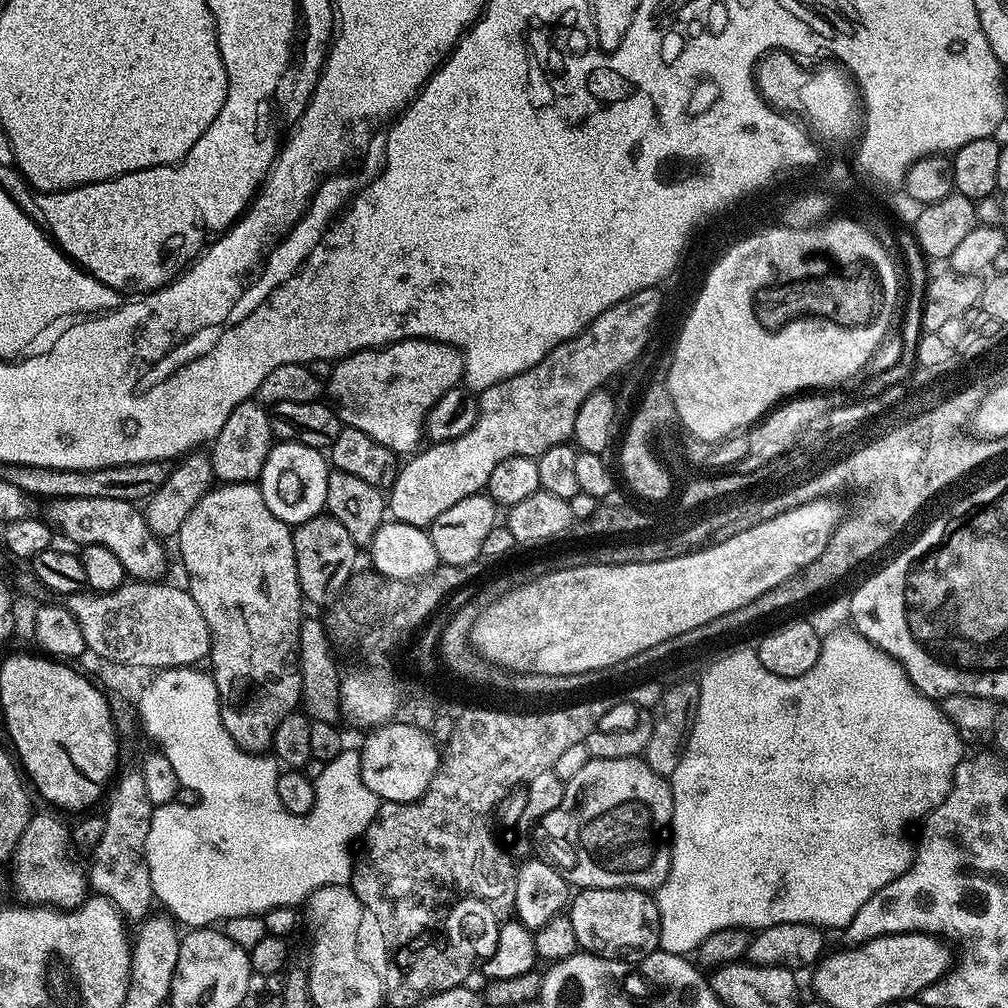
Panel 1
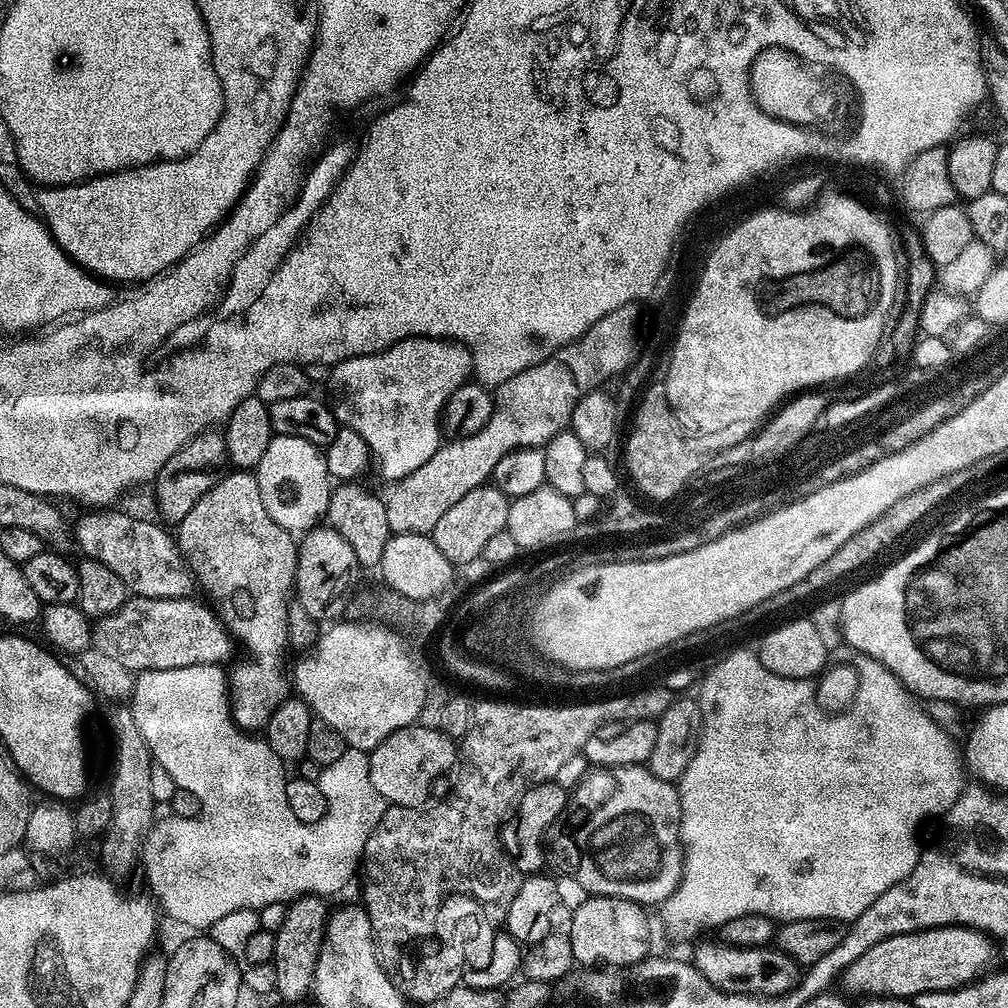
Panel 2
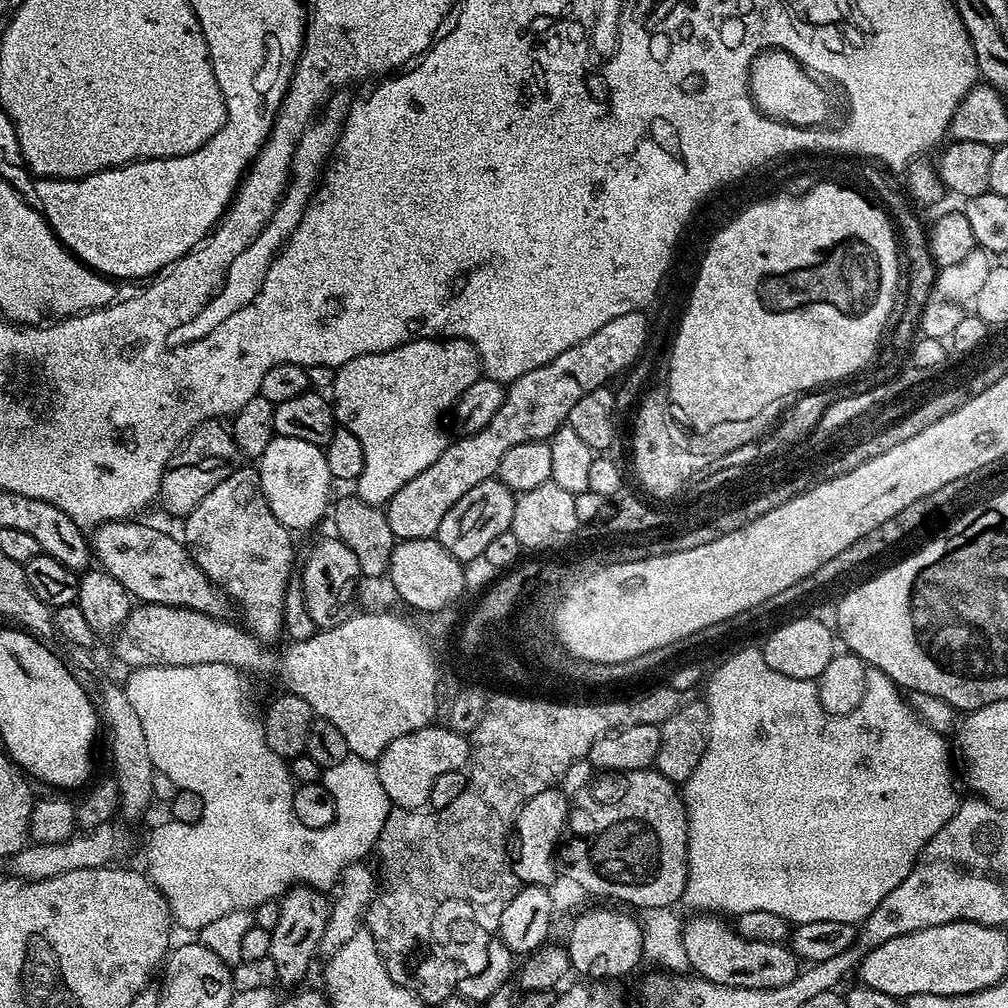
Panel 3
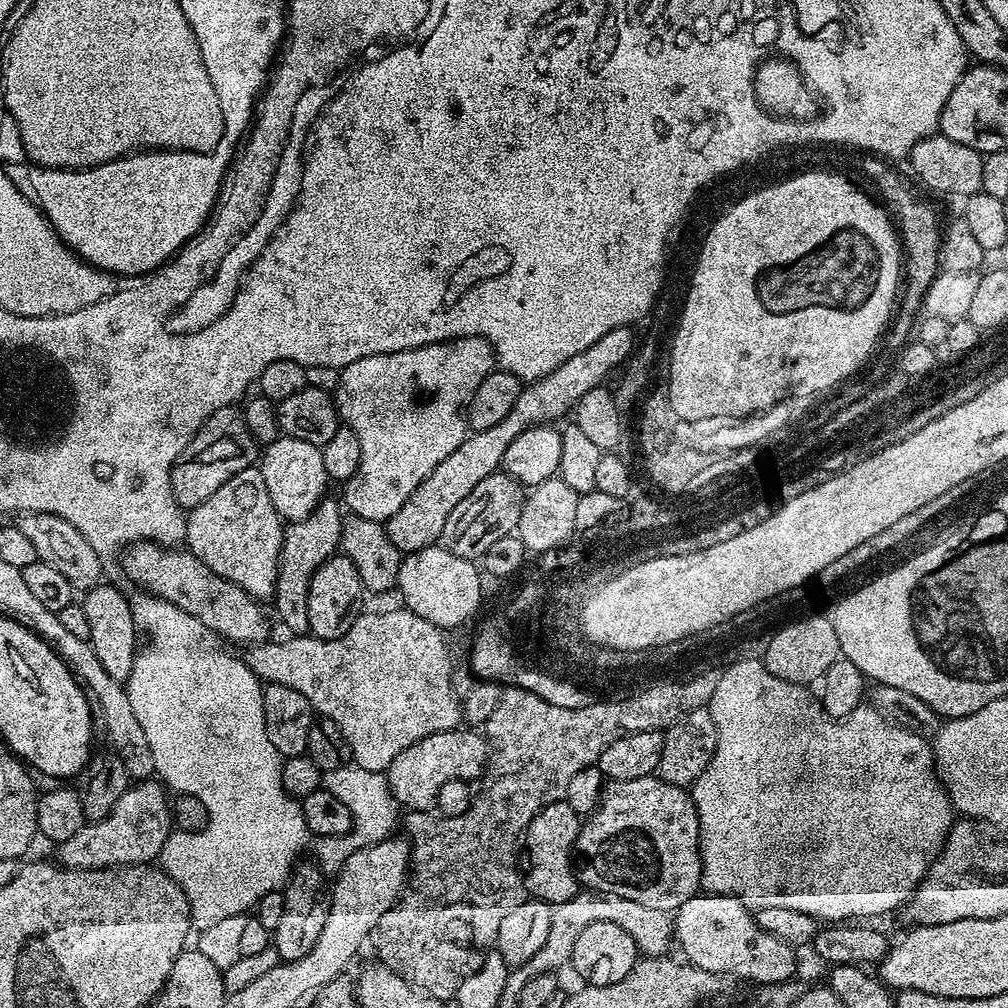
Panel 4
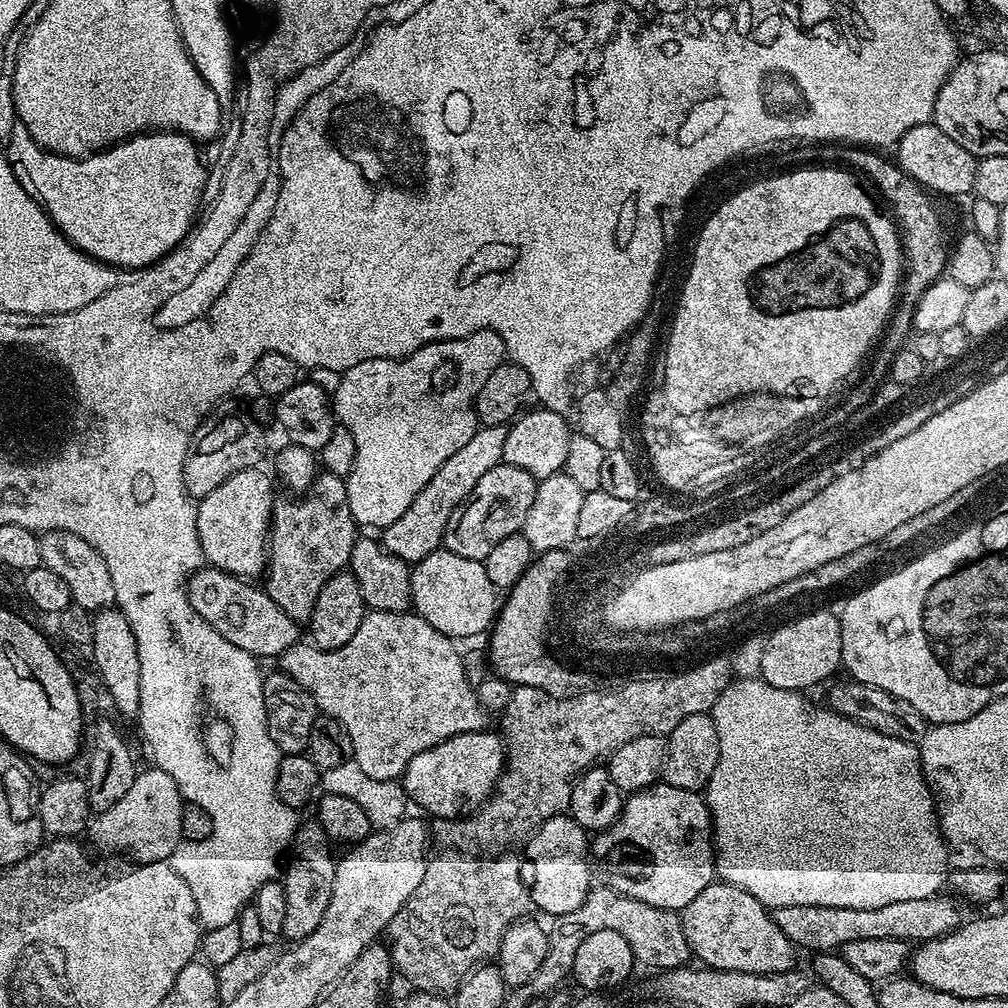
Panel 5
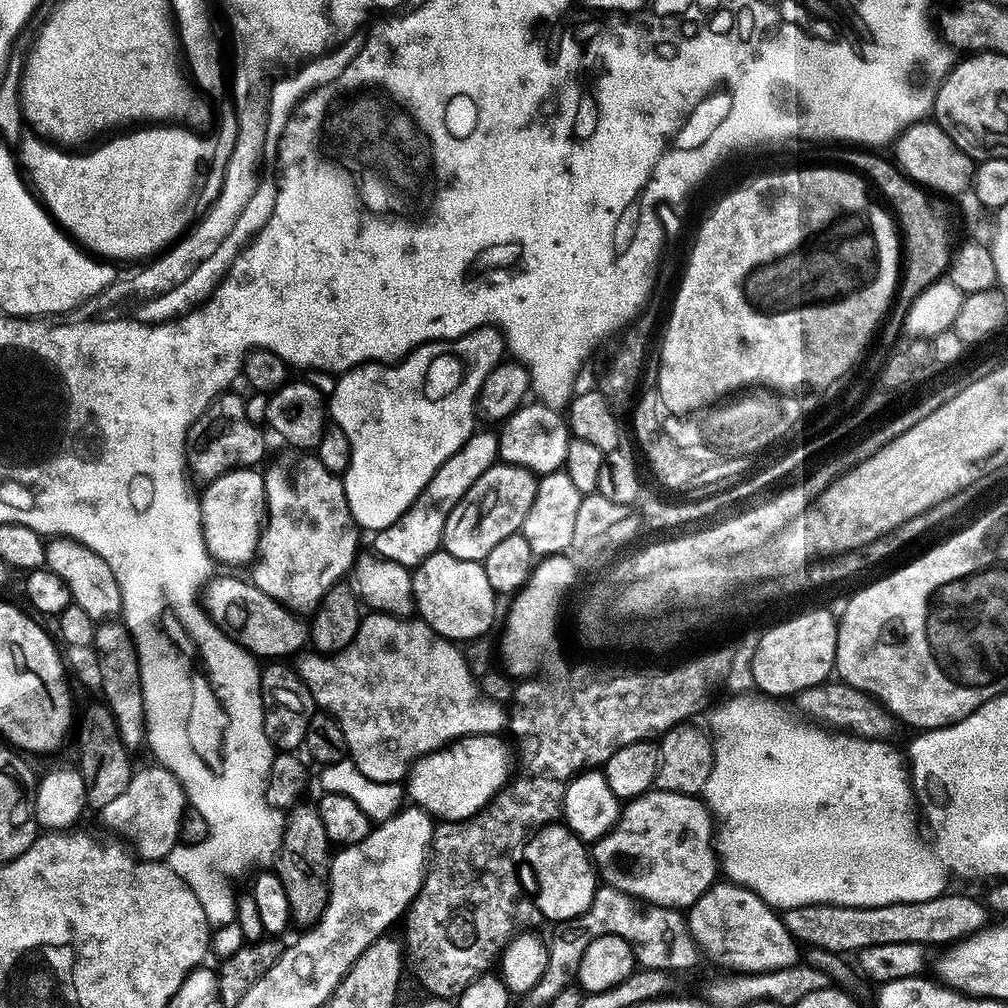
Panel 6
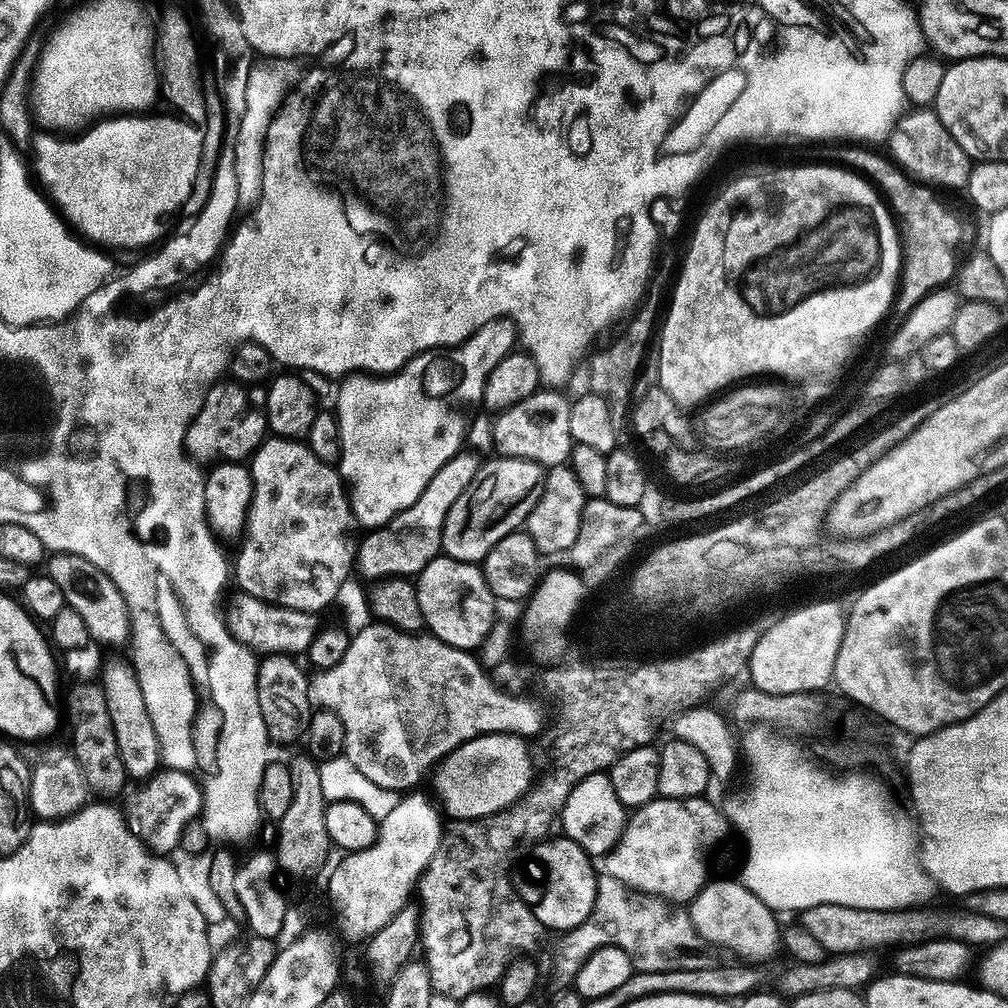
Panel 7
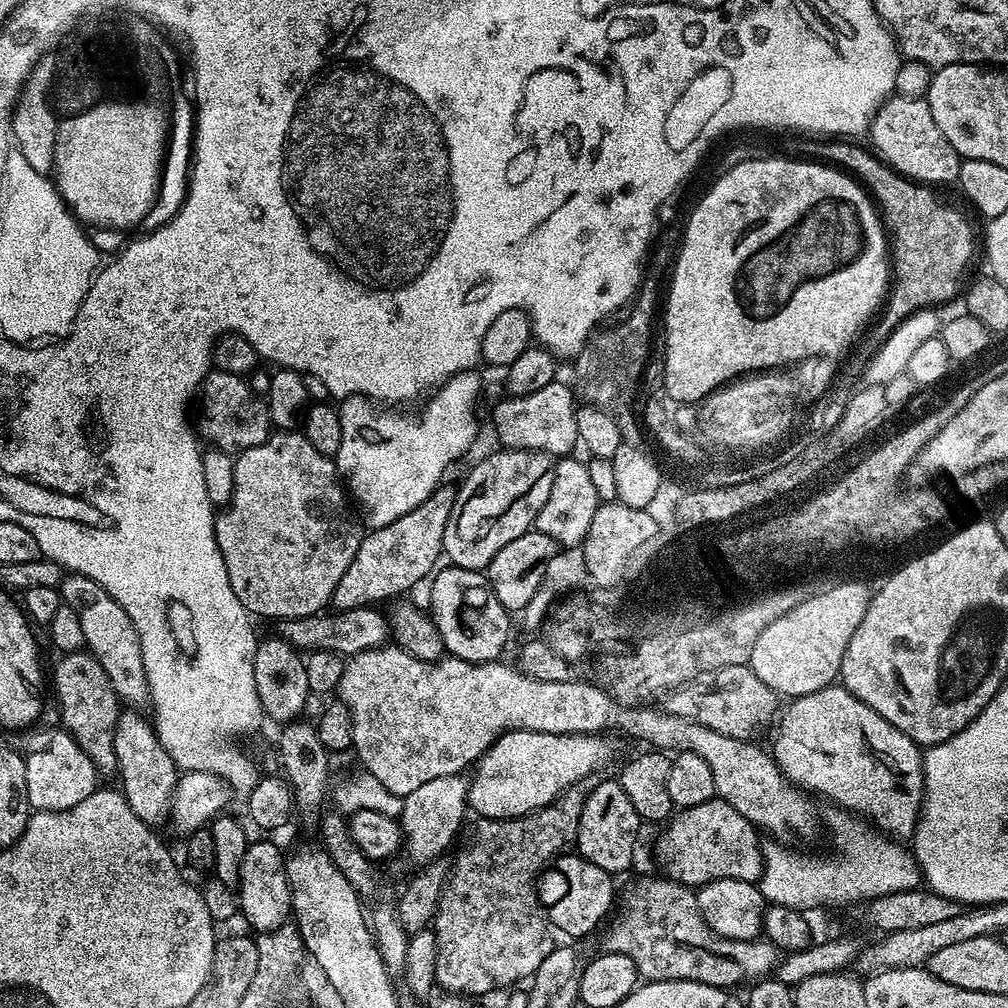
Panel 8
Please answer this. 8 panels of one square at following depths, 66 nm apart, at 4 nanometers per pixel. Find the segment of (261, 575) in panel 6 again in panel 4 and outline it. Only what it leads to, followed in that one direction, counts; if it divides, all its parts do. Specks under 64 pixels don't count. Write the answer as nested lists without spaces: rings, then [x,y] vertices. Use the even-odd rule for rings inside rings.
[[[324,498],[308,517],[301,520],[293,520],[284,529],[284,541],[280,551],[280,569],[276,579],[276,612],[280,620],[292,634],[304,634],[308,632],[308,619],[310,618],[310,582],[322,566],[324,560],[337,555],[340,548],[340,535],[345,517],[340,516],[341,505],[330,498]]]

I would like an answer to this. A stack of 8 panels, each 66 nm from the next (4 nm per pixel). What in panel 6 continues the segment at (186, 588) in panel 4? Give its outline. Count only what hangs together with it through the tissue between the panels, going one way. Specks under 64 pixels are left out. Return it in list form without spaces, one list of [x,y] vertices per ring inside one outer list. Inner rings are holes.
[[[215,575],[207,585],[202,600],[211,620],[231,638],[238,646],[251,652],[257,658],[288,658],[295,657],[303,644],[310,640],[310,628],[304,624],[299,615],[290,608],[285,608],[274,598],[262,594],[247,579],[239,580],[236,576]]]

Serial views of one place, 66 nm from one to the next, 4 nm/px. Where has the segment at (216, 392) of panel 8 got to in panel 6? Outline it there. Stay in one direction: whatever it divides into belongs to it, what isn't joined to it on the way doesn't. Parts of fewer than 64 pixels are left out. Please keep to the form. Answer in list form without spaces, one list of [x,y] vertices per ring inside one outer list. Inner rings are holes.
[[[225,390],[213,398],[210,406],[193,422],[192,429],[188,432],[186,464],[193,473],[196,471],[204,482],[214,480],[223,472],[231,472],[234,468],[251,468],[259,465],[259,460],[264,456],[264,436],[260,433],[261,425],[246,414],[245,397],[232,391]]]

